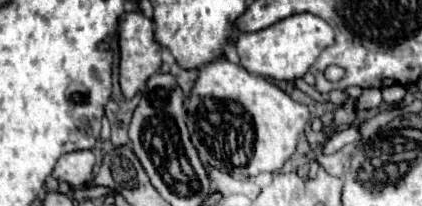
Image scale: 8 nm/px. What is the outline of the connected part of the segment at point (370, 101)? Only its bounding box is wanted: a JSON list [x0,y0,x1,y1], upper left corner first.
[355,89,381,111]

